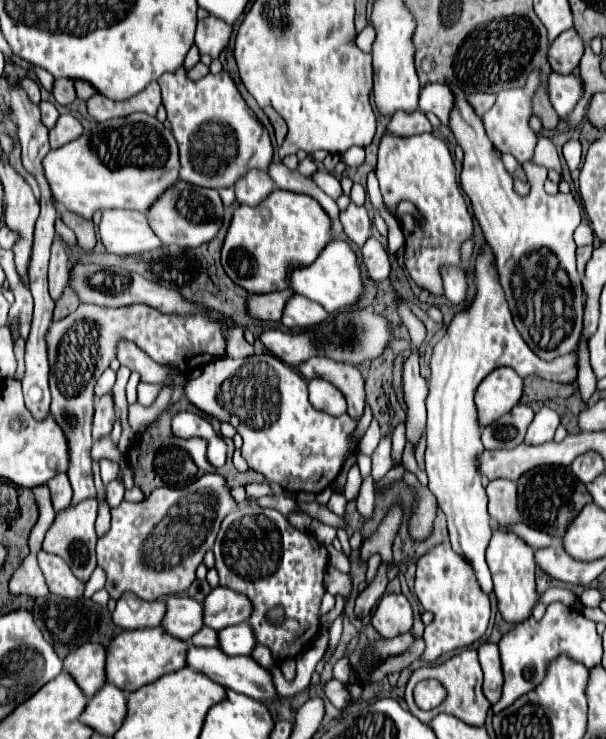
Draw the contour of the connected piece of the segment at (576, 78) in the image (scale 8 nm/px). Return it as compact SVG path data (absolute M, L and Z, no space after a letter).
M550 74L548 78L550 102L558 114L572 114L584 96L584 82L580 74Z

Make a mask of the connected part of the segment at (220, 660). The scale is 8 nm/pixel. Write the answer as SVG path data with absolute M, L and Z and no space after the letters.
M190 644L188 650L188 666L204 672L206 676L210 676L212 680L216 680L218 684L222 684L224 688L230 688L238 694L250 696L262 704L270 704L278 698L276 686L274 686L274 678L270 674L270 670L262 668L254 658L250 656L228 656L224 654L220 648L196 648L194 644Z

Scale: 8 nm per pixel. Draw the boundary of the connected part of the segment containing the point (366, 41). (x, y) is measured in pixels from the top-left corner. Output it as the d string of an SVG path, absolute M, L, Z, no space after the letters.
M368 24L368 26L358 34L356 44L360 44L360 48L362 48L364 52L370 52L370 48L372 48L372 40L374 40L374 28Z

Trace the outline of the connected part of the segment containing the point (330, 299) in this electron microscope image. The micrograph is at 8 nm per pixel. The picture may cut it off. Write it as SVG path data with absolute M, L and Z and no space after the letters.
M332 240L332 244L328 244L318 260L314 260L308 268L296 268L292 272L292 288L312 302L322 304L328 312L344 312L362 300L366 286L362 280L358 258L350 244L344 240Z

